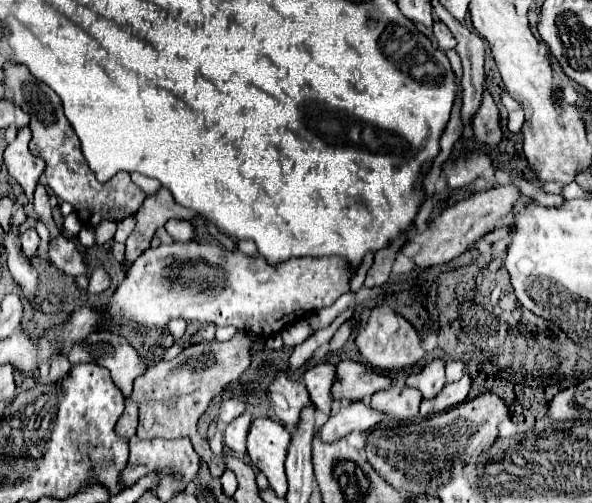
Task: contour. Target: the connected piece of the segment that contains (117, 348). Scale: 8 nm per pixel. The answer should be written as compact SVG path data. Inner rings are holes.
M98 333L88 337L88 341L76 345L68 353L68 361L76 363L96 363L112 373L112 381L120 387L124 395L132 393L132 383L146 371L148 359L138 355L138 351L116 333Z

